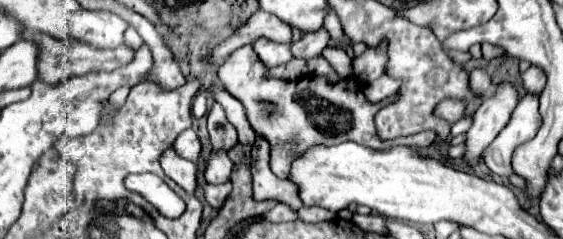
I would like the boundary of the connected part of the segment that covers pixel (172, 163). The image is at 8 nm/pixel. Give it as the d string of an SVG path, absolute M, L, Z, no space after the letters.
M170 148L162 154L162 168L164 172L180 186L184 188L188 194L196 192L198 186L198 176L200 176L200 168L194 162L182 160L180 156L174 156L174 152L170 152Z

